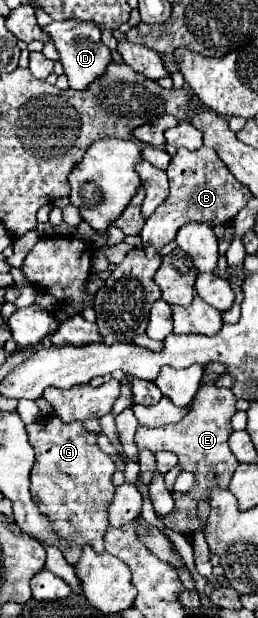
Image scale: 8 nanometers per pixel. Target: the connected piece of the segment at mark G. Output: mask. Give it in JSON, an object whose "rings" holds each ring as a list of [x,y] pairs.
{"rings":[[[44,416],[40,422],[26,426],[26,432],[28,432],[30,446],[36,450],[36,462],[34,462],[32,474],[30,474],[30,482],[32,482],[30,494],[32,494],[32,500],[36,502],[36,506],[42,510],[42,514],[48,518],[50,528],[66,542],[66,546],[62,548],[66,562],[74,566],[80,560],[80,552],[86,544],[92,546],[96,552],[104,552],[104,534],[108,528],[106,510],[114,496],[112,474],[114,474],[116,466],[114,466],[112,458],[98,448],[96,434],[88,432],[84,428],[84,424],[80,424],[80,422],[64,424],[62,420],[58,420],[58,416]]]}

